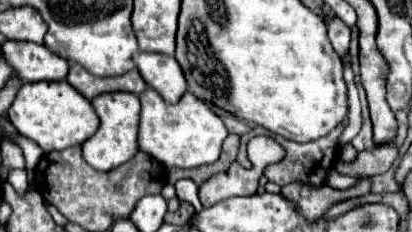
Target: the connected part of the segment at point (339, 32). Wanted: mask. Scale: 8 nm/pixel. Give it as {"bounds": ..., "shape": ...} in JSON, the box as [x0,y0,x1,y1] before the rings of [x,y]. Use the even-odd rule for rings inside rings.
{"bounds":[326,16,350,58],"shape":[[[334,16],[334,20],[326,22],[326,28],[328,28],[328,38],[330,38],[336,54],[340,58],[344,58],[348,52],[348,44],[350,44],[350,28],[336,16]]]}

